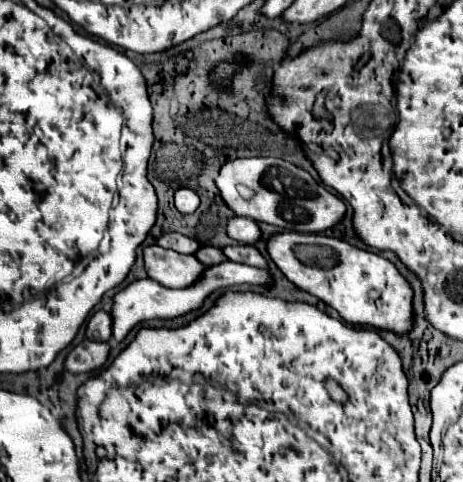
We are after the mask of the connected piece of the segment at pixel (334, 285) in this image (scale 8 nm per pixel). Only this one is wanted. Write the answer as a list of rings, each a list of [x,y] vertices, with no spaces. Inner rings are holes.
[[[296,232],[274,234],[268,242],[268,254],[290,282],[294,282],[298,288],[310,292],[312,296],[316,296],[322,302],[326,302],[328,306],[332,306],[342,316],[344,322],[348,322],[352,326],[370,326],[370,328],[378,328],[378,330],[392,330],[394,334],[408,334],[412,330],[412,326],[414,326],[414,314],[412,314],[414,290],[412,290],[410,282],[398,272],[398,268],[390,260],[382,258],[380,254],[374,254],[364,248],[356,248],[338,238],[324,238],[320,234],[296,234]],[[298,244],[332,246],[340,254],[340,264],[330,270],[306,266],[294,254],[294,246],[298,246]]]

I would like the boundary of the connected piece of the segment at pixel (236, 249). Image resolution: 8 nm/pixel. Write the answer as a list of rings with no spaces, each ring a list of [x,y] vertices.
[[[236,244],[224,248],[228,252],[228,260],[232,262],[242,262],[242,264],[252,264],[258,268],[266,268],[266,258],[258,252],[256,246],[246,246],[246,244]]]

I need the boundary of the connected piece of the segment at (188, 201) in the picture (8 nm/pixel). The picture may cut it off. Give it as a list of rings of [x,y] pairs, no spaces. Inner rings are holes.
[[[180,188],[180,190],[176,190],[176,194],[174,194],[174,198],[176,198],[176,208],[182,212],[182,214],[192,214],[196,208],[198,208],[198,194],[194,192],[194,190],[190,190],[190,188]]]

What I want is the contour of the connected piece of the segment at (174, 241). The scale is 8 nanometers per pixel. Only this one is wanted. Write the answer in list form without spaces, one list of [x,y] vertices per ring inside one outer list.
[[[168,232],[168,234],[162,234],[158,238],[158,244],[162,248],[172,248],[180,254],[196,254],[198,248],[200,248],[200,242],[196,242],[194,238],[188,238],[184,234],[178,234],[178,232]]]

